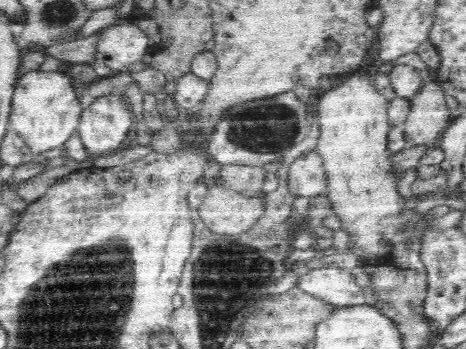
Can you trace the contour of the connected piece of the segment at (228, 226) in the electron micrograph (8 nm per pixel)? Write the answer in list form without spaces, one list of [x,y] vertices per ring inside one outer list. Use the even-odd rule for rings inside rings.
[[[221,185],[208,190],[204,204],[200,206],[200,218],[216,234],[238,234],[250,230],[264,215],[260,198],[246,198]]]

